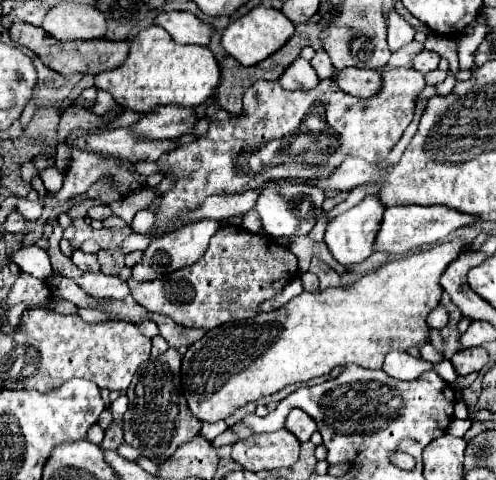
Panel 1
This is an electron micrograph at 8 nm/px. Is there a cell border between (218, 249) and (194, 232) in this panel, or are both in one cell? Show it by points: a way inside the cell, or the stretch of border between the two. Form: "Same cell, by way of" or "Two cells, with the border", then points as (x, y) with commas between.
Two cells, with the border (163, 277), (183, 267), (194, 265), (201, 259), (208, 249), (211, 237), (223, 226), (223, 223)

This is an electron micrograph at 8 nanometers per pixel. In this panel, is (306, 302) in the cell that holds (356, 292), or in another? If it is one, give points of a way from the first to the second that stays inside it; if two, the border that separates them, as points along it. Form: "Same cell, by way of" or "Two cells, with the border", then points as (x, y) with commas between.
Same cell, by way of (345, 308)

